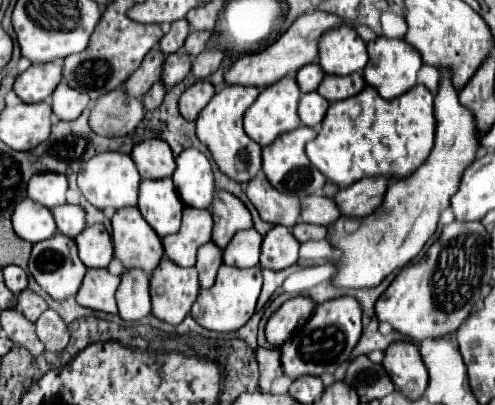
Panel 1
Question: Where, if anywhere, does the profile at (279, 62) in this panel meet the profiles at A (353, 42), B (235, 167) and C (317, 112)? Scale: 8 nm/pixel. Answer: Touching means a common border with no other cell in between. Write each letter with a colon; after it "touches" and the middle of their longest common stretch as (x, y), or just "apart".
A: touches (319, 39)
B: touches (242, 85)
C: apart

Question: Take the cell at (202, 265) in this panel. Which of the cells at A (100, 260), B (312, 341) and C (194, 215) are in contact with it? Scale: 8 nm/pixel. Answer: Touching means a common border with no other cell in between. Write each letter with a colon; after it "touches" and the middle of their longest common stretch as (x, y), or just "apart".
A: apart
B: apart
C: touches (197, 251)

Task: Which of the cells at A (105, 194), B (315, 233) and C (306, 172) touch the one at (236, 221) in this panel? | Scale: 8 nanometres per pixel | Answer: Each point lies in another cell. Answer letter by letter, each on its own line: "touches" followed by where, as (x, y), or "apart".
A: apart
B: apart
C: apart

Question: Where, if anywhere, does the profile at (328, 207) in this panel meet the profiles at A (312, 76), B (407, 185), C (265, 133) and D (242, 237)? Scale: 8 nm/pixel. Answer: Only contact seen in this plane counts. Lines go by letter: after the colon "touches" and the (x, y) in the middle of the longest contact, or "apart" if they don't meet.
A: apart
B: touches (335, 220)
C: apart
D: apart

